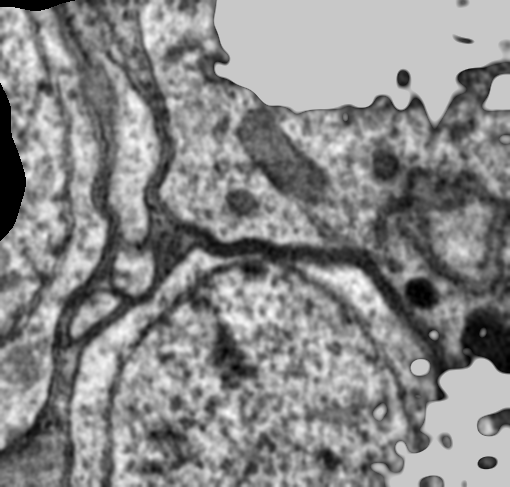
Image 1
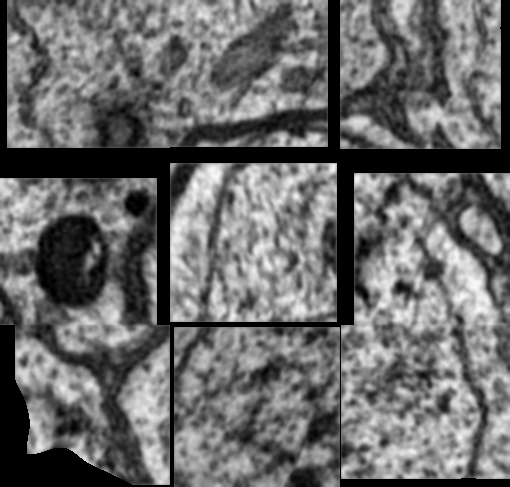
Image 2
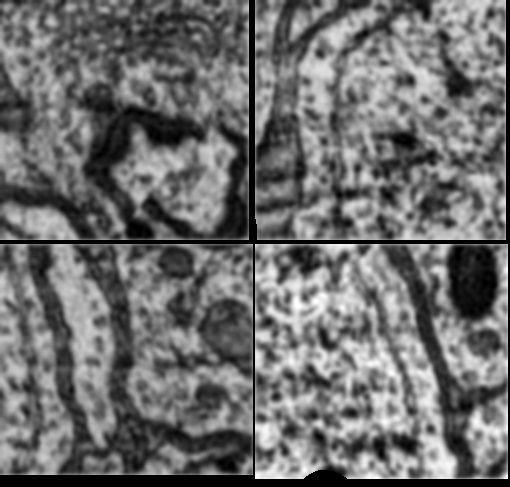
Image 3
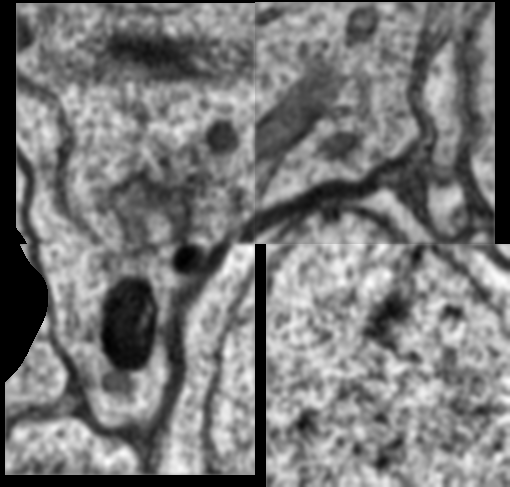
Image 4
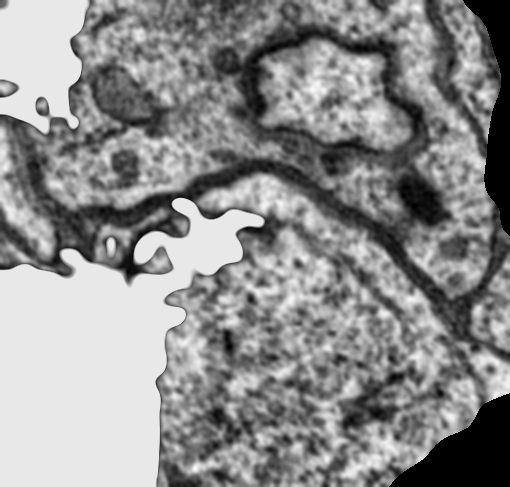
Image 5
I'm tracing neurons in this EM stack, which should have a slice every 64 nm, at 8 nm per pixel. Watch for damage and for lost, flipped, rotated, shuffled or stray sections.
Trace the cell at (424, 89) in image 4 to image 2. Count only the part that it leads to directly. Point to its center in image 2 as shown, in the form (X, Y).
(404, 0)

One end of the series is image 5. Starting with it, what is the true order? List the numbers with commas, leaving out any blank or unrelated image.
5, 3, 1, 4, 2

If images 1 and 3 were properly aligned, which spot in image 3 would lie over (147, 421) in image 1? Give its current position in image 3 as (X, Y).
(373, 123)

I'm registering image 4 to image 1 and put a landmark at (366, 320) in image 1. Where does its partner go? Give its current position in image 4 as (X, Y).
(243, 279)

